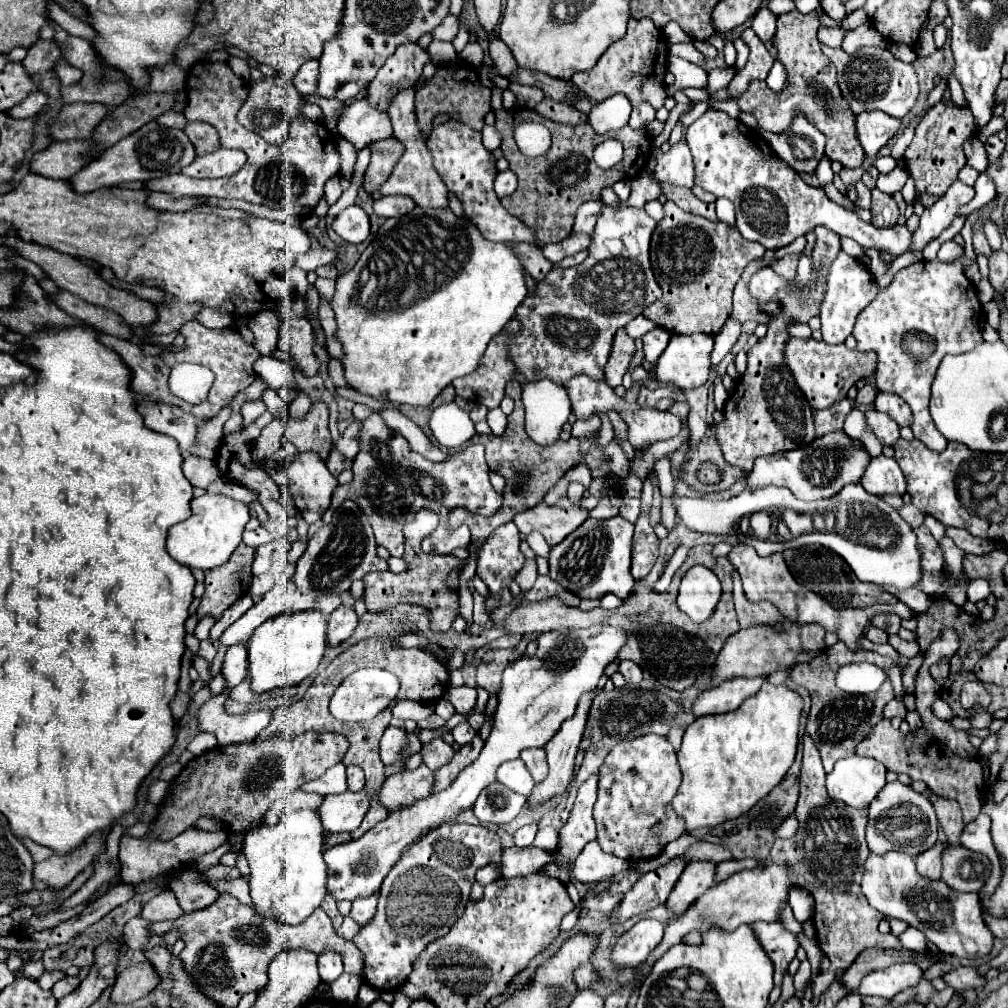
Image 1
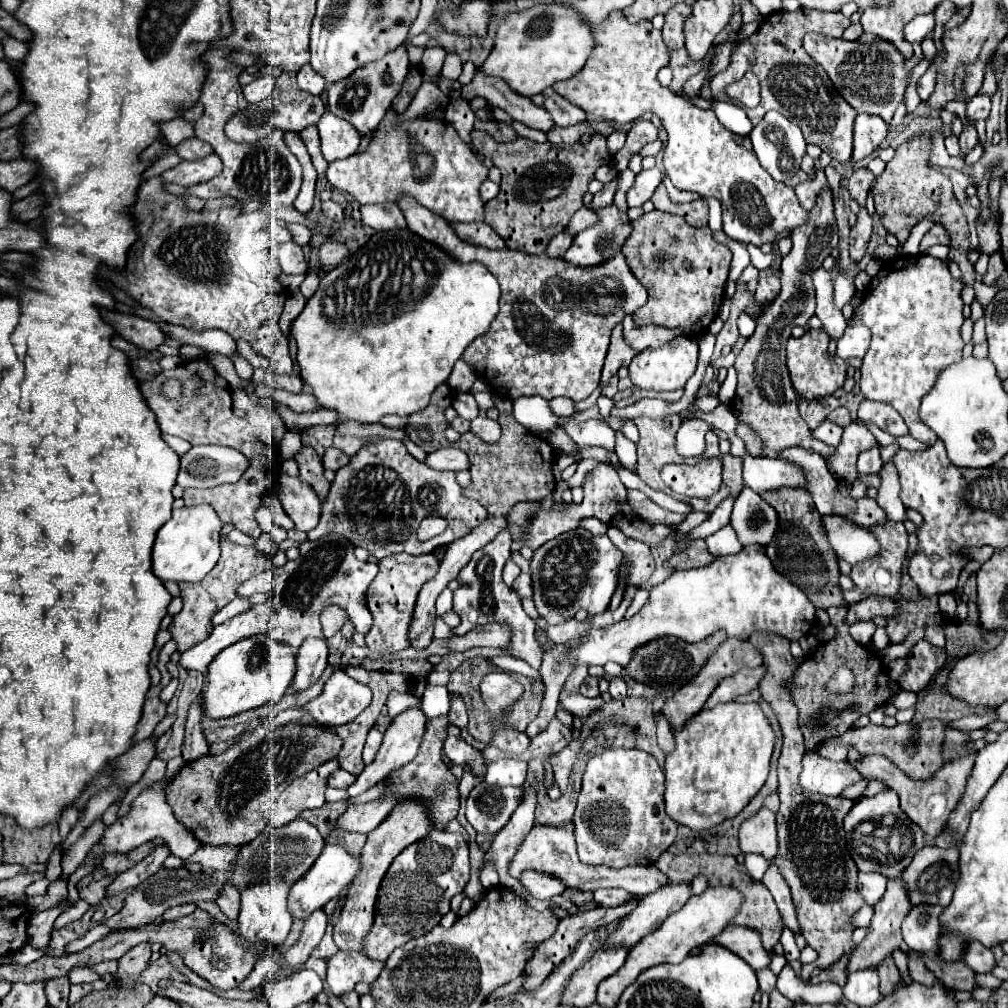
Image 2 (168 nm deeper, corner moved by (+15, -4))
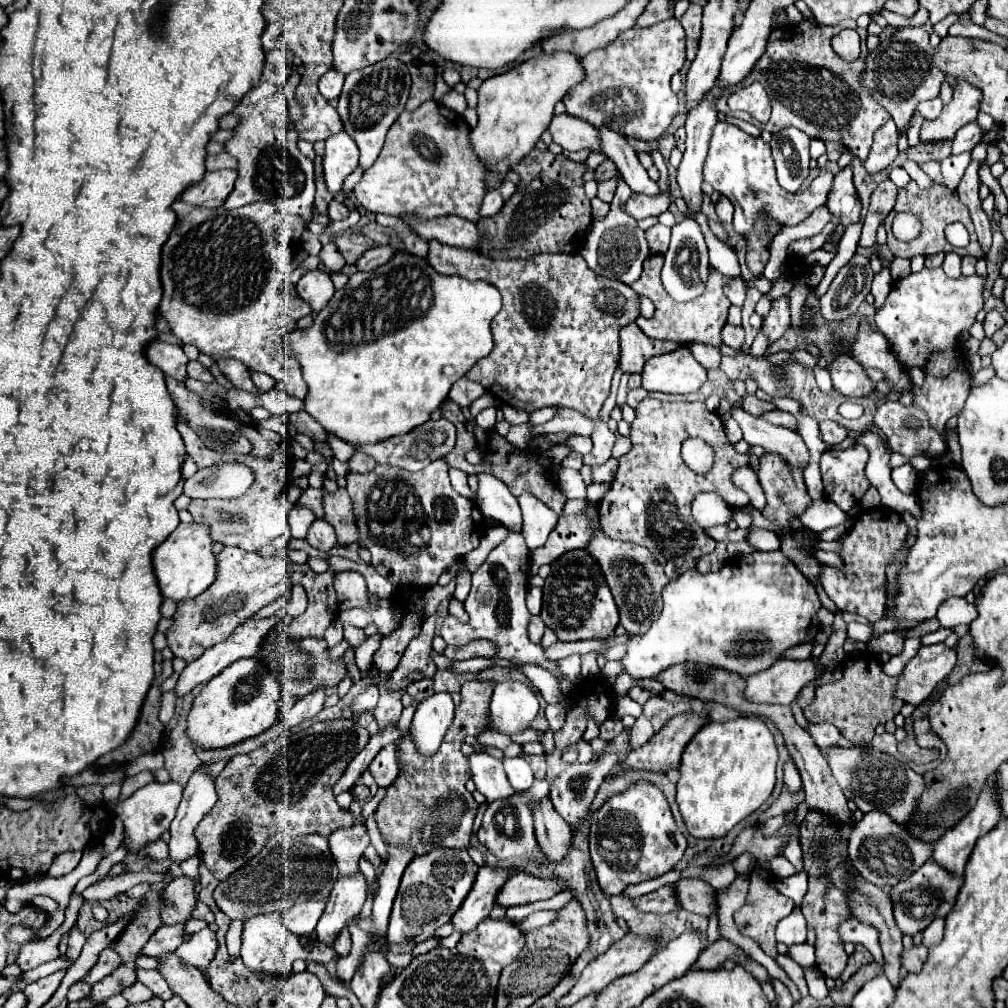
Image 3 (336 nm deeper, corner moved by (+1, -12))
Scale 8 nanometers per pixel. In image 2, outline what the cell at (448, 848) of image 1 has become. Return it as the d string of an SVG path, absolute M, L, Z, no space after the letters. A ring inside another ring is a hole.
M433 831L429 837L403 849L391 863L377 897L377 913L371 933L365 937L365 955L387 961L389 953L407 941L429 933L449 913L449 901L469 881L469 845L461 833Z

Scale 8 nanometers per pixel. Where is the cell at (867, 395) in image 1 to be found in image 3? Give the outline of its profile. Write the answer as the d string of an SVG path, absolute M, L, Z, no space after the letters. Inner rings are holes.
M833 421L819 423L819 429L821 429L821 435L823 435L823 441L829 443L829 445L841 445L849 435L847 427L843 427L839 423L833 423Z

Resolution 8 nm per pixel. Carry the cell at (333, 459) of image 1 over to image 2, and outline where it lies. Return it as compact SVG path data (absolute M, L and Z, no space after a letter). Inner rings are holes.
M329 447L329 449L325 451L325 455L323 455L323 467L325 467L325 469L337 471L337 469L345 467L345 463L349 463L349 455L345 455L341 449L337 451L335 447Z

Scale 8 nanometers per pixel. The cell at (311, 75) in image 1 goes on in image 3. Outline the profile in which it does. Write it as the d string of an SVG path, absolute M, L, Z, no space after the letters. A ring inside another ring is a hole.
M329 69L329 71L327 71L325 75L321 75L321 79L319 79L319 91L321 91L321 95L323 95L327 101L337 99L339 93L341 93L341 89L343 89L343 79L345 79L343 73L339 73L339 71L335 71L335 69Z

